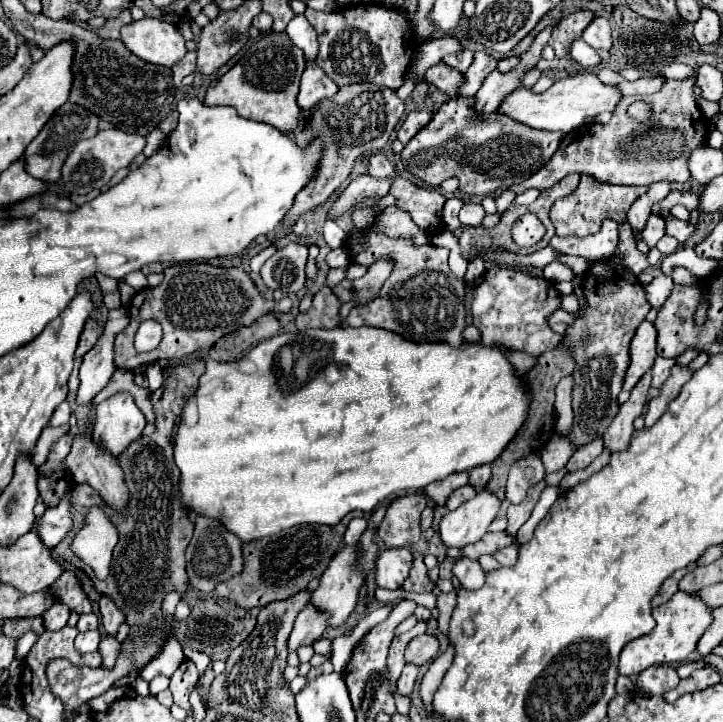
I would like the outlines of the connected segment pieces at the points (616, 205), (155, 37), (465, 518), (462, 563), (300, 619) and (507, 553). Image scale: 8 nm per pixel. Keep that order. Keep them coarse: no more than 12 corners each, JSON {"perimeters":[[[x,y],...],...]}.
{"perimeters":[[[582,177],[550,209],[556,235],[598,233],[624,221],[646,187]],[[144,17],[122,27],[140,59],[172,67],[186,55],[182,33]],[[488,489],[446,513],[440,537],[448,547],[476,543],[502,501]],[[458,559],[452,569],[464,589],[484,585],[478,561]],[[312,605],[298,613],[288,649],[322,639],[324,619]],[[518,543],[504,547],[496,559],[504,567],[512,567],[518,561]]]}

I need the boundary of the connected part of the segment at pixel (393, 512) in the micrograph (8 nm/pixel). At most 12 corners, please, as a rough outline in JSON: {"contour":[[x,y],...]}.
{"contour":[[396,497],[376,529],[386,547],[420,541],[426,497]]}

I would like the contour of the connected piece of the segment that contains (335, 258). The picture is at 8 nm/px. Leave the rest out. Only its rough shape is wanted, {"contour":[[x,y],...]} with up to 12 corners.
{"contour":[[346,247],[330,251],[326,263],[330,267],[350,265]]}

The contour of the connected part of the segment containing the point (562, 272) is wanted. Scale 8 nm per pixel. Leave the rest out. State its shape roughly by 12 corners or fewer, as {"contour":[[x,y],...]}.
{"contour":[[552,261],[544,273],[550,283],[572,281],[568,265]]}

